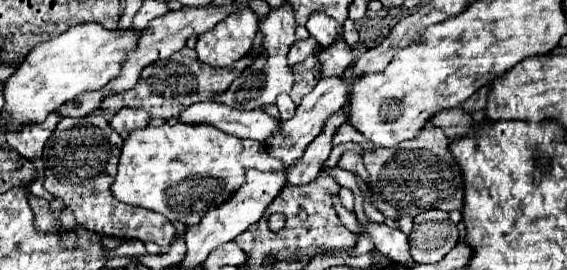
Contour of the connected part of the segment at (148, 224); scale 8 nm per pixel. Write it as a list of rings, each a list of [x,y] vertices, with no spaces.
[[[56,129],[44,147],[48,163],[44,163],[44,189],[50,191],[56,199],[64,201],[72,211],[76,221],[88,231],[102,237],[118,239],[140,239],[154,241],[162,249],[168,249],[176,239],[176,227],[164,215],[154,211],[144,211],[144,207],[128,207],[126,203],[116,201],[112,195],[112,179],[116,177],[118,153],[96,151],[92,157],[78,157],[80,151],[70,147],[70,129]]]

